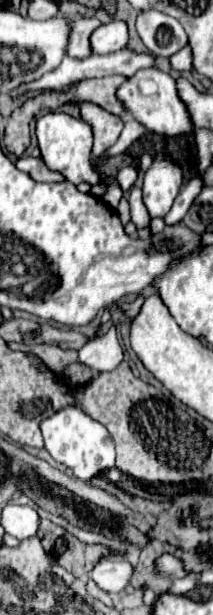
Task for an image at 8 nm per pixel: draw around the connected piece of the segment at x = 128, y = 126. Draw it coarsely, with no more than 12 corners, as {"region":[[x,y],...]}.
{"region":[[134,117],[124,119],[124,129],[104,157],[124,153],[144,133]]}

